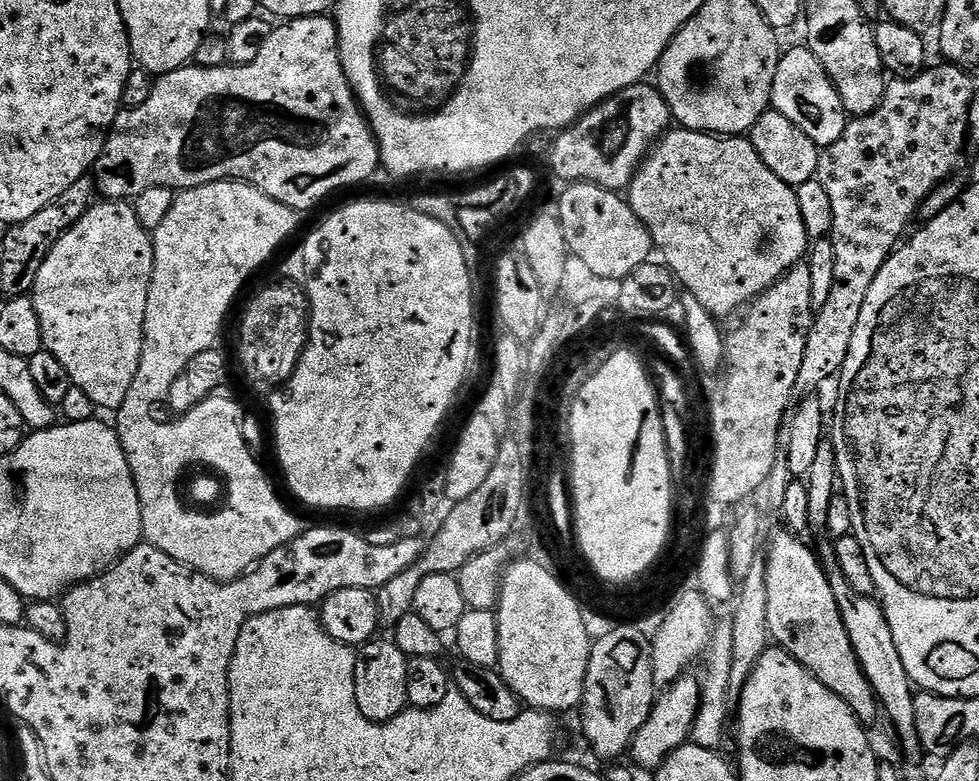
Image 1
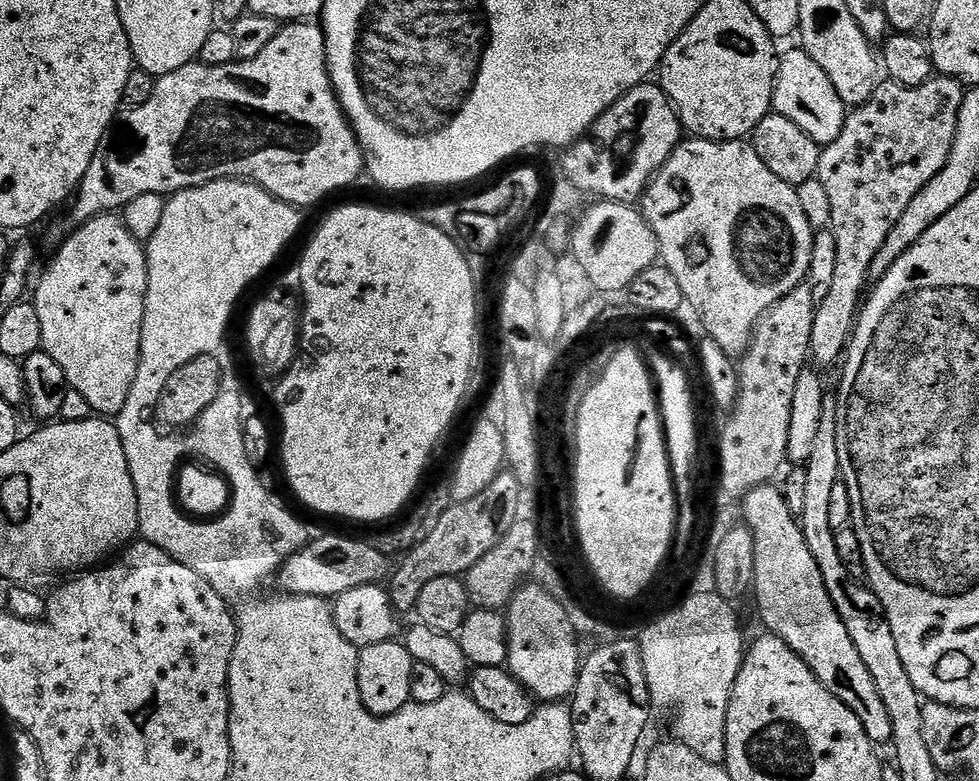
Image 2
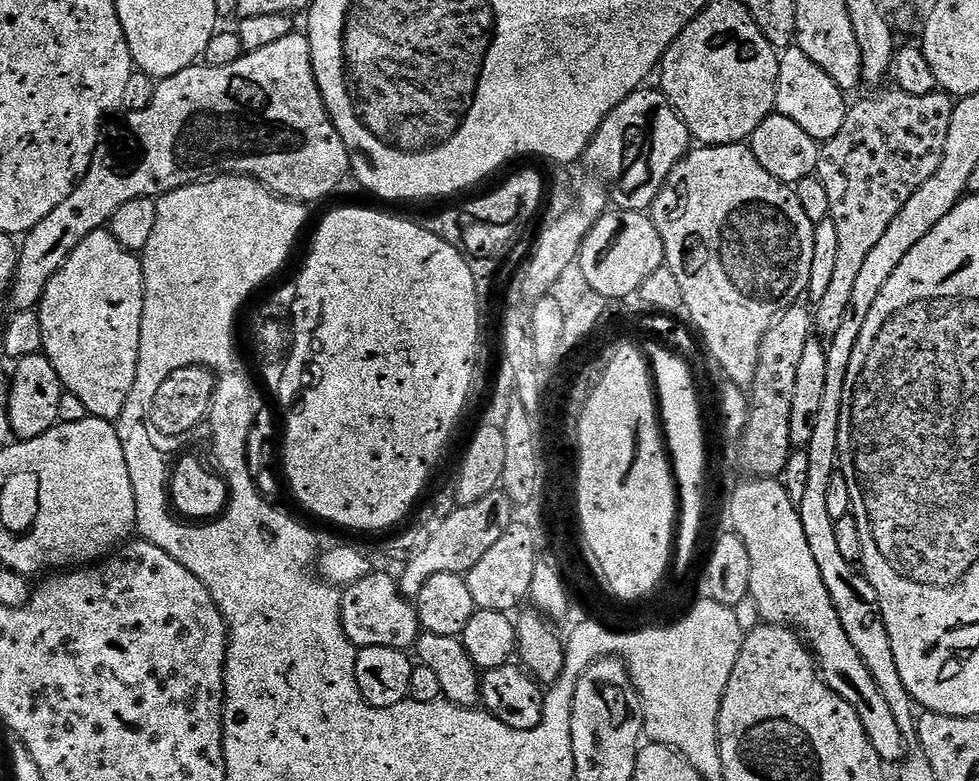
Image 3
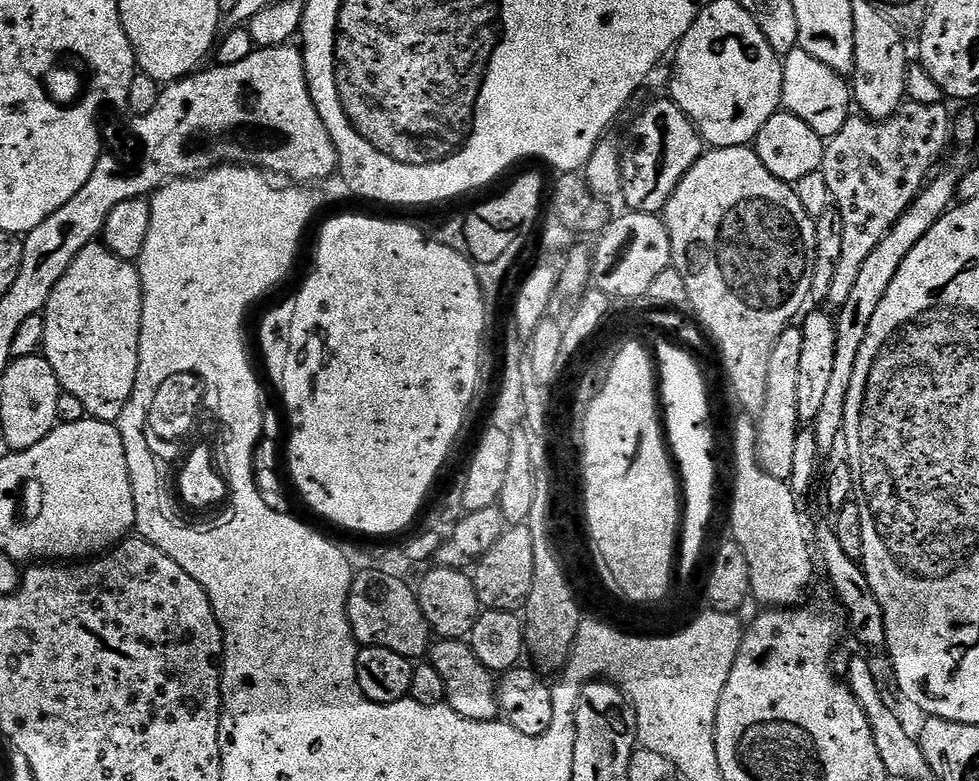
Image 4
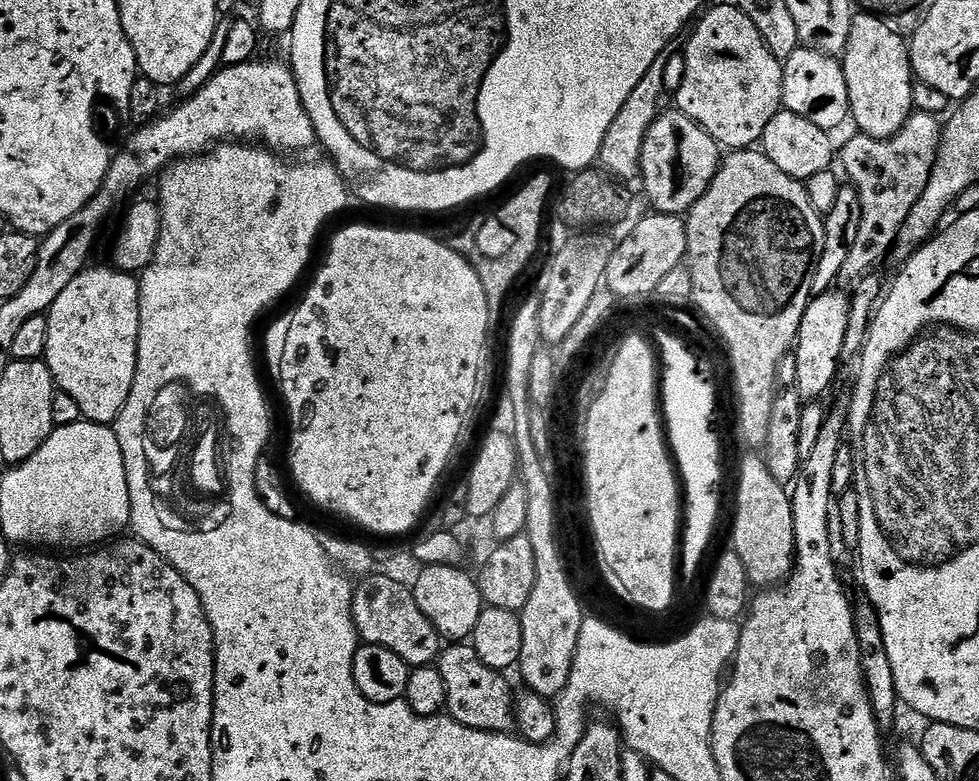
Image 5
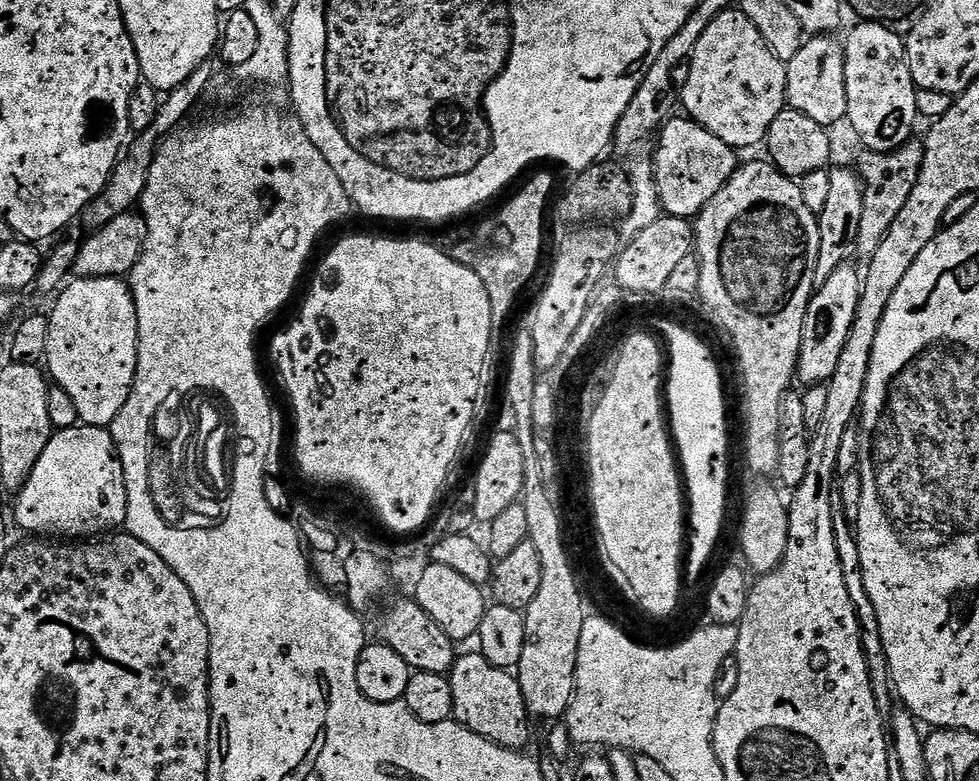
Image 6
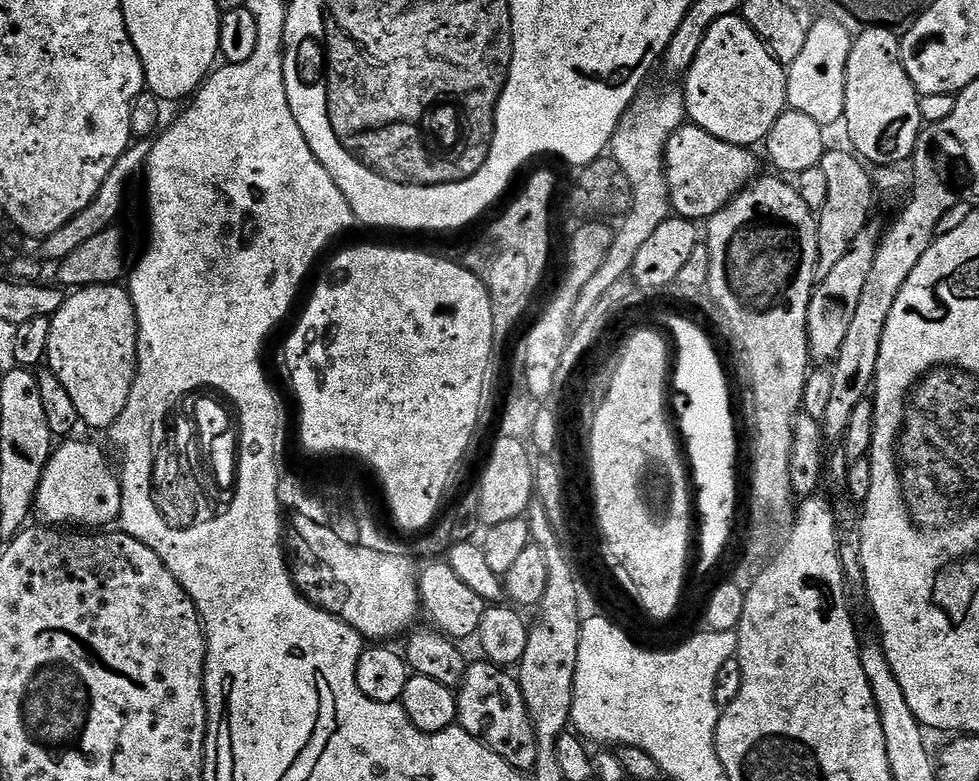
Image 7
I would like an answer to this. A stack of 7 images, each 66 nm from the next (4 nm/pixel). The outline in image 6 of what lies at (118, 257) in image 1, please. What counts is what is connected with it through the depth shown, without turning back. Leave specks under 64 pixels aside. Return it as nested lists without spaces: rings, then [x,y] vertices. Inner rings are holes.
[[[114,277],[76,278],[55,297],[55,300],[56,305],[48,316],[50,342],[46,342],[47,375],[54,381],[55,387],[70,394],[70,399],[78,409],[81,425],[89,428],[108,428],[114,422],[114,418],[118,418],[122,406],[126,406],[126,398],[130,398],[130,390],[136,377],[138,314],[131,287],[123,279]]]

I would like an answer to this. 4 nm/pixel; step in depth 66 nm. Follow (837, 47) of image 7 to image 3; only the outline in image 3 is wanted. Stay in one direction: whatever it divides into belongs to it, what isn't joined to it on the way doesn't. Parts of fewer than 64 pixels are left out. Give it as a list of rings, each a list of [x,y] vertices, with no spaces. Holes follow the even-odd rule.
[[[798,46],[783,49],[780,56],[780,73],[778,74],[778,90],[776,91],[775,111],[781,116],[790,118],[790,122],[798,122],[810,138],[823,142],[834,138],[838,130],[842,130],[842,122],[846,122],[850,104],[845,93],[813,60]]]

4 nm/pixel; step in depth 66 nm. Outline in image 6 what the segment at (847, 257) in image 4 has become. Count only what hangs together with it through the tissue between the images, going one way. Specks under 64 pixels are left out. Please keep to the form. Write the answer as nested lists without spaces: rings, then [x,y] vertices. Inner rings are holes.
[[[912,138],[908,143],[888,153],[861,151],[858,171],[860,181],[864,184],[864,205],[862,206],[862,230],[858,230],[856,252],[871,258],[874,250],[882,246],[882,238],[886,238],[886,230],[894,226],[894,218],[898,218],[902,206],[910,198],[910,190],[914,190],[914,182],[918,182],[918,174],[922,170],[924,145],[919,139]]]

